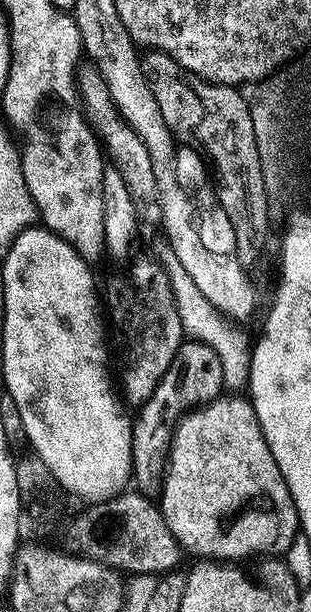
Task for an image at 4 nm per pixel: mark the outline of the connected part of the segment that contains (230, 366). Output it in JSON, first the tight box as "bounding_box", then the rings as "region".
{"bounding_box":[155,239,253,391],"region":[[[160,239],[156,245],[155,260],[159,262],[161,268],[168,273],[170,287],[174,293],[178,315],[182,319],[182,327],[185,334],[193,341],[206,343],[218,355],[218,360],[222,362],[222,379],[224,380],[225,390],[244,391],[248,389],[248,380],[250,379],[250,367],[252,366],[252,347],[253,342],[248,341],[248,337],[239,329],[235,320],[229,319],[223,313],[216,309],[206,295],[198,289],[194,279],[186,275],[186,267],[178,263],[178,255],[168,245],[167,240]]]}

